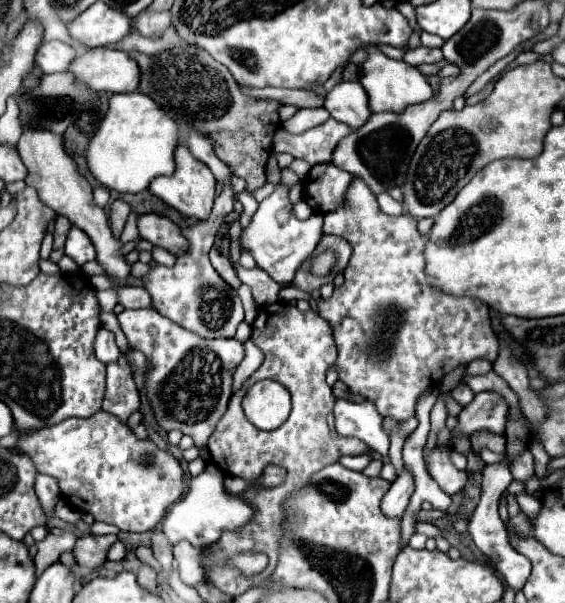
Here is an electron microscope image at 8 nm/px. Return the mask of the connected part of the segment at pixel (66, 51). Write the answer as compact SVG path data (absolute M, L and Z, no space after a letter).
M51 40L51 42L43 42L37 48L35 66L41 68L45 74L65 72L73 58L75 58L75 50L69 44L59 42L59 40Z

